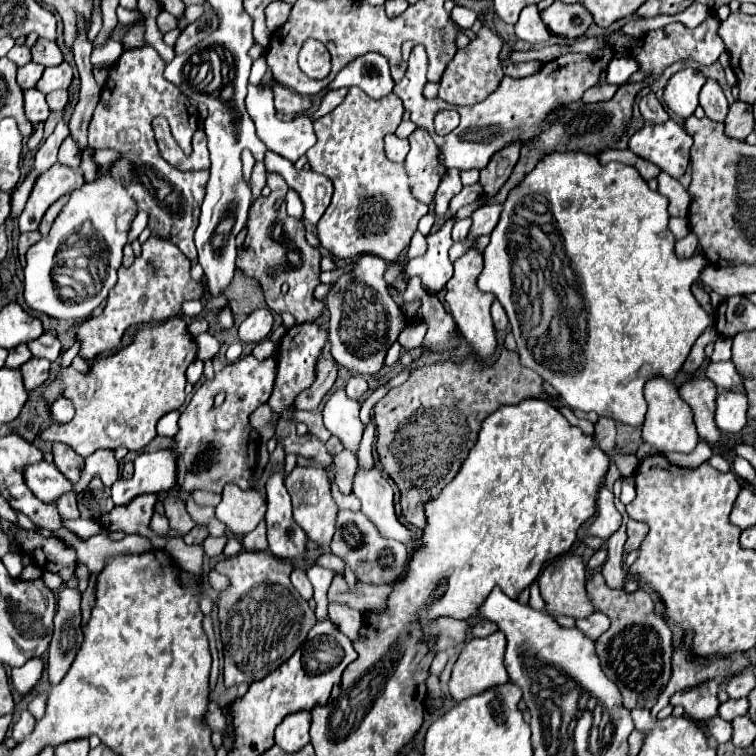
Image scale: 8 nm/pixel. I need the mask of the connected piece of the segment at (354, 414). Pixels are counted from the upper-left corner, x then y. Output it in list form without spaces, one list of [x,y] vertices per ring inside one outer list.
[[[334,391],[324,405],[324,425],[326,429],[336,435],[346,449],[358,453],[358,445],[364,433],[364,425],[358,417],[360,401],[350,399],[346,391]]]

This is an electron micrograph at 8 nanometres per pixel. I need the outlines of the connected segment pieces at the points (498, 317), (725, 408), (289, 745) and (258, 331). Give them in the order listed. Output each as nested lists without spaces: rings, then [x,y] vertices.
[[[494,301],[494,305],[492,305],[492,319],[494,319],[496,331],[502,331],[508,327],[508,317],[506,317],[506,311],[500,305],[500,301]]]
[[[720,391],[716,397],[716,425],[722,433],[738,433],[746,425],[748,397],[744,393]]]
[[[296,711],[290,713],[290,717],[284,717],[284,721],[276,727],[276,745],[280,745],[288,753],[306,747],[310,743],[310,721],[310,711]]]
[[[268,307],[252,311],[246,317],[246,321],[240,325],[240,339],[246,343],[258,343],[270,333],[272,323],[274,323],[274,317],[272,317],[272,311],[268,311]]]

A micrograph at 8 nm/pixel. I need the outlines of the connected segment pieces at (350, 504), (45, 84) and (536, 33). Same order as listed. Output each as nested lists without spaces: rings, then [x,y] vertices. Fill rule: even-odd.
[[[332,483],[332,495],[334,495],[334,501],[338,503],[338,507],[340,509],[360,509],[360,501],[356,499],[356,495],[354,493],[350,493],[350,495],[342,495],[338,489],[336,489],[336,485]]]
[[[64,61],[62,65],[46,67],[36,89],[40,89],[42,93],[50,93],[56,89],[68,89],[70,83],[72,83],[72,67],[70,67],[70,63]]]
[[[528,5],[528,7],[522,9],[520,19],[516,23],[516,37],[524,39],[524,41],[530,41],[536,47],[544,45],[552,37],[550,29],[542,23],[540,11],[538,11],[536,5]]]

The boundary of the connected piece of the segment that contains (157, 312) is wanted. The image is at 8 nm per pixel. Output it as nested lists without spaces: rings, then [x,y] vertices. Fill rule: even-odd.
[[[150,237],[146,243],[142,243],[142,253],[140,253],[140,257],[136,257],[134,265],[128,267],[128,269],[126,267],[120,269],[118,283],[108,295],[108,303],[104,307],[104,313],[100,317],[90,317],[86,323],[80,325],[80,329],[78,329],[78,337],[82,341],[80,357],[92,361],[92,359],[96,359],[98,355],[102,355],[106,351],[114,351],[128,327],[138,325],[138,323],[164,321],[168,317],[178,315],[184,301],[188,301],[188,299],[204,299],[206,297],[206,283],[204,281],[194,281],[190,277],[190,267],[192,267],[192,261],[174,243],[158,239],[158,237]],[[154,267],[158,269],[158,273],[152,273]]]

